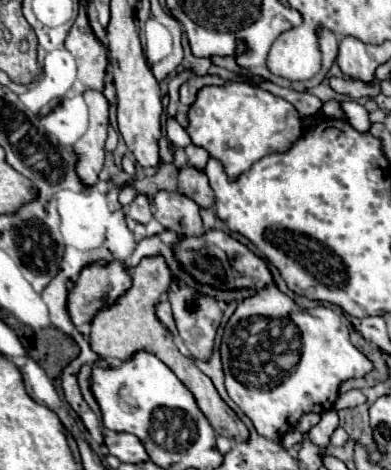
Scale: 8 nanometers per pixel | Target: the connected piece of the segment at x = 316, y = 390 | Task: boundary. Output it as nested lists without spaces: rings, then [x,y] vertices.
[[[269,286],[237,306],[223,332],[221,360],[225,370],[225,386],[231,400],[241,406],[243,414],[255,424],[255,430],[265,438],[281,438],[285,432],[293,430],[299,418],[307,412],[321,414],[331,410],[339,396],[341,382],[361,378],[373,370],[371,360],[351,344],[347,326],[331,308],[315,306],[311,310],[303,310],[277,286]]]

